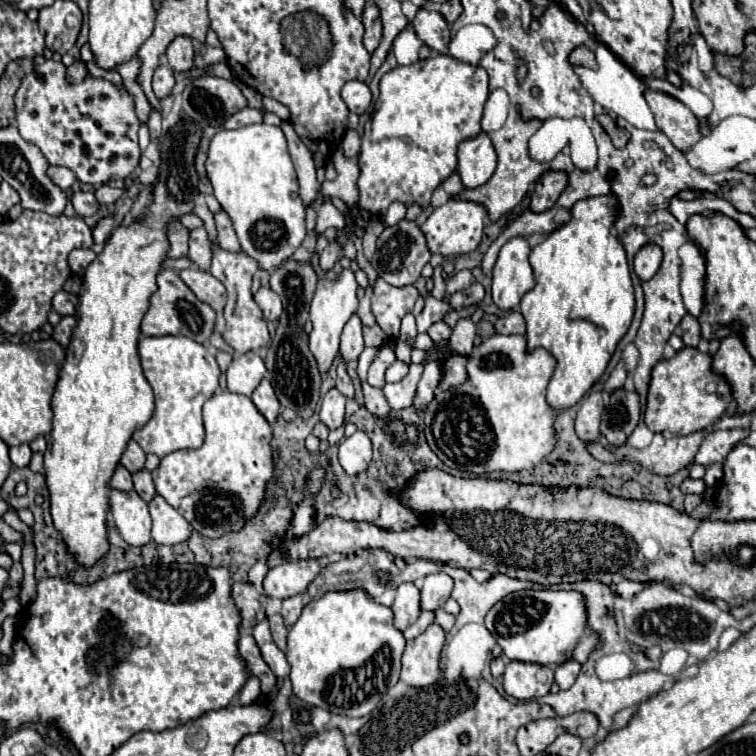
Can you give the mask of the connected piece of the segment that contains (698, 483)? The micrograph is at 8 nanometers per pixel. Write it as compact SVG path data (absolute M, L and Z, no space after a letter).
M686 479L682 485L680 485L680 489L688 495L688 493L696 493L696 495L702 495L704 493L704 489L706 489L706 485L704 485L704 479Z

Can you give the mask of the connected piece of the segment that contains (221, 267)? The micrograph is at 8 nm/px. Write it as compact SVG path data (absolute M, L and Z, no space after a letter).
M212 245L214 249L214 259L212 259L212 267L210 273L220 279L228 291L228 303L224 307L224 317L226 317L226 329L222 333L224 341L230 343L234 347L234 351L238 353L248 353L248 351L258 351L260 347L264 347L268 343L268 327L266 321L262 317L260 307L254 303L252 293L250 293L250 283L252 283L252 275L258 269L258 261L252 259L246 253L230 253L220 249L218 245Z

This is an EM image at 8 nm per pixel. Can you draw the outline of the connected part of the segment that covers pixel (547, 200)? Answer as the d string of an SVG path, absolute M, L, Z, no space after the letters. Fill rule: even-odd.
M544 171L542 177L536 181L530 209L536 213L552 209L560 197L560 193L566 189L566 185L568 185L566 171Z

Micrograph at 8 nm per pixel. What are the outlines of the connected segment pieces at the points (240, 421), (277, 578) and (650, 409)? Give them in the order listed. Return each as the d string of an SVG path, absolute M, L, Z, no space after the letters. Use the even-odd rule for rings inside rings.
M214 393L204 403L204 427L206 441L196 449L174 451L166 455L158 469L152 471L152 479L158 495L162 495L192 527L204 537L218 539L228 533L236 533L250 521L262 503L266 501L266 485L274 477L276 451L272 449L272 429L264 415L256 409L250 397L238 393Z
M298 559L286 561L272 567L264 577L264 593L276 599L288 599L298 593L304 593L308 583L320 573L316 559Z
M682 347L672 359L662 359L652 371L644 421L654 433L690 435L712 427L734 405L732 389L724 377L712 371L712 357L694 347Z

